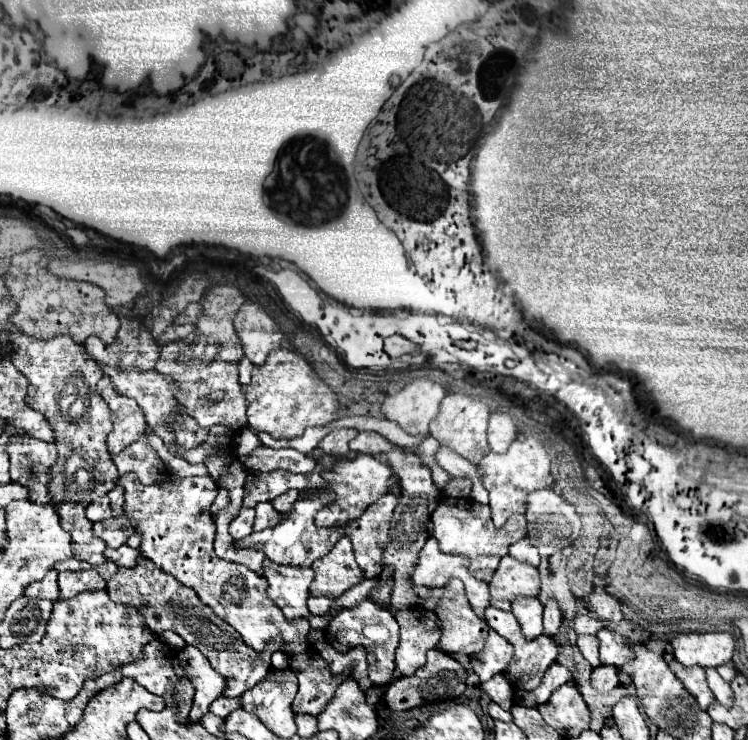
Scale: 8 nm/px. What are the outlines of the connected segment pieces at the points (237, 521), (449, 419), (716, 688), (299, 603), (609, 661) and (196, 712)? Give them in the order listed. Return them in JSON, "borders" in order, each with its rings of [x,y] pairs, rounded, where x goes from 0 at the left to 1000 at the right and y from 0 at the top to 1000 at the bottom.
{"borders":[[[[322,685],[317,699],[306,709],[306,720],[311,728],[325,728],[338,720],[338,701],[341,701],[341,688]]],[[[598,531],[592,545],[590,545],[590,553],[587,553],[587,561],[584,566],[576,572],[576,588],[595,604],[606,607],[608,612],[614,612],[616,618],[622,618],[624,623],[630,626],[640,626],[646,620],[646,615],[654,612],[654,604],[651,604],[651,566],[654,566],[654,550],[640,542],[640,539],[632,539],[627,534],[619,534],[619,531]]],[[[943,901],[943,912],[945,912],[945,923],[948,923],[948,931],[956,939],[956,945],[964,953],[977,955],[977,928],[975,928],[975,923],[959,909],[956,901]]],[[[357,755],[352,761],[354,782],[357,782],[357,804],[368,812],[368,818],[378,826],[384,836],[394,834],[413,834],[410,809],[413,809],[413,791],[418,785],[416,766],[386,766],[370,764]]],[[[803,850],[798,855],[798,864],[801,864],[801,891],[806,899],[820,899],[828,904],[833,896],[844,891],[844,880],[838,874],[836,861],[814,850]]],[[[250,872],[245,880],[239,880],[239,896],[250,918],[261,928],[253,972],[266,974],[279,961],[282,950],[298,939],[298,931],[303,928],[303,918],[282,901],[279,891],[263,874]]]]}

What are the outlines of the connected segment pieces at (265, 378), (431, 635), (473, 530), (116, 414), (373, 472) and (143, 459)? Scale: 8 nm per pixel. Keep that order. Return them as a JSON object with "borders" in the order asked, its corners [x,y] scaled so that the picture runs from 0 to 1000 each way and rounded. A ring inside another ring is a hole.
{"borders":[[[[386,472],[362,474],[354,493],[338,499],[336,518],[325,523],[325,531],[333,542],[333,574],[346,582],[357,582],[368,593],[400,591],[416,574],[434,574],[451,566],[453,539],[448,528],[421,507],[418,496],[402,480]]],[[[557,823],[536,826],[528,831],[528,836],[536,850],[536,866],[528,893],[536,912],[552,912],[568,896],[568,882],[584,874],[590,853],[582,839],[571,836]]],[[[606,672],[590,674],[590,680],[576,696],[576,704],[579,704],[579,723],[587,731],[590,745],[627,755],[627,774],[635,782],[651,788],[662,774],[667,755],[678,750],[680,736],[699,728],[705,720],[702,696],[683,696],[672,712],[662,712],[656,704],[654,682],[635,680],[632,674],[606,674]]],[[[138,509],[130,518],[130,528],[132,528],[132,534],[140,539],[140,545],[148,553],[151,582],[143,591],[146,609],[148,612],[159,612],[175,593],[183,593],[194,582],[197,572],[191,566],[191,558],[189,558],[186,547],[178,539],[162,534],[154,526],[154,520],[148,518],[148,512]]],[[[477,615],[472,620],[461,620],[461,623],[453,623],[448,628],[445,636],[434,636],[432,645],[437,647],[437,658],[434,661],[443,661],[448,664],[451,669],[451,680],[445,680],[443,685],[434,685],[426,691],[424,696],[424,709],[461,709],[464,704],[480,699],[496,680],[501,680],[509,669],[520,666],[520,658],[523,658],[523,631],[509,623],[509,620],[501,620],[499,615]]],[[[193,584],[183,596],[178,596],[170,604],[162,612],[148,615],[151,626],[156,628],[159,642],[180,639],[191,655],[218,653],[218,647],[226,647],[226,636],[223,636],[218,620],[199,601],[197,584]],[[170,604],[172,604],[172,608],[170,608]]]]}

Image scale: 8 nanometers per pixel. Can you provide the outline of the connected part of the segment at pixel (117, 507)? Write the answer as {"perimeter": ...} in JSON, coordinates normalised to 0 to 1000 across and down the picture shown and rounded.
{"perimeter":[[[154,655],[146,666],[143,666],[146,677],[148,677],[148,685],[151,685],[151,693],[159,696],[159,691],[164,691],[164,658],[162,655]]]}

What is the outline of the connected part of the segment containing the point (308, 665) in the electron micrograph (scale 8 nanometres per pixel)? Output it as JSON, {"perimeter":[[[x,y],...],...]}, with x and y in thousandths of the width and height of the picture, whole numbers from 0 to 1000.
{"perimeter":[[[420,878],[390,888],[388,903],[397,914],[400,924],[397,942],[392,947],[392,961],[426,966],[432,955],[443,947],[456,918],[443,912],[440,900]]]}

